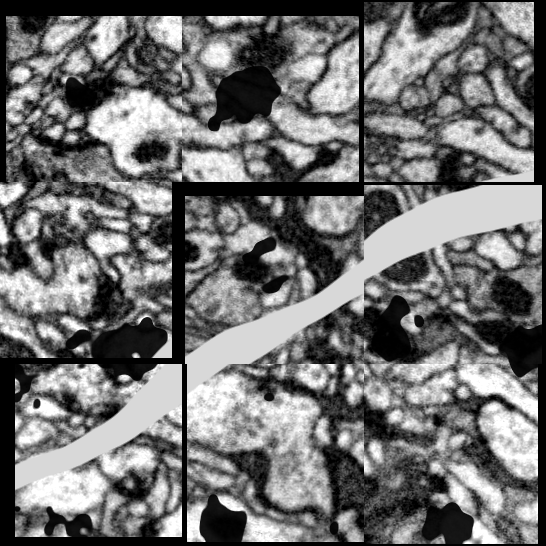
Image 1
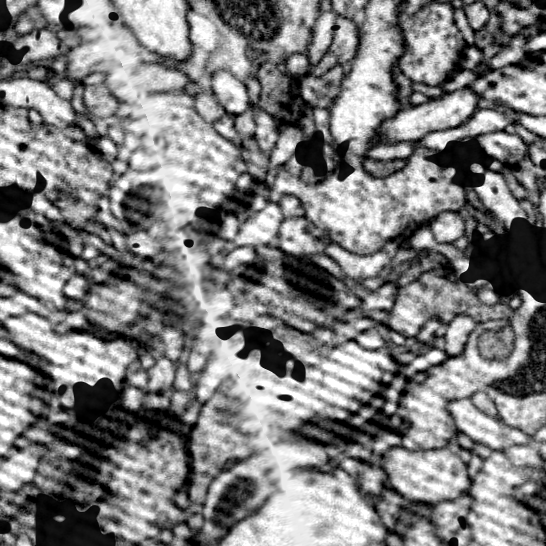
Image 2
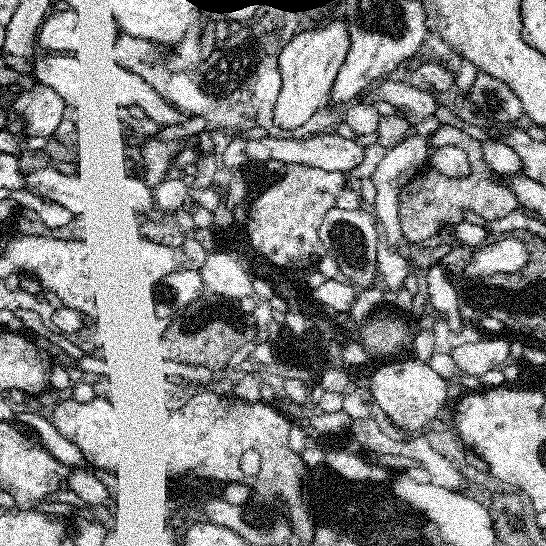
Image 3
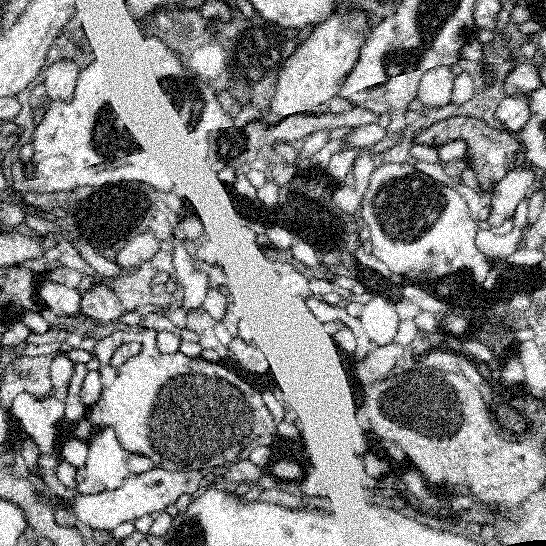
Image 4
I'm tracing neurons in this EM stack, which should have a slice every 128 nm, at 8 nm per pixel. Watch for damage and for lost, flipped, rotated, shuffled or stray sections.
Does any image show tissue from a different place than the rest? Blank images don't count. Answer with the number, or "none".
none

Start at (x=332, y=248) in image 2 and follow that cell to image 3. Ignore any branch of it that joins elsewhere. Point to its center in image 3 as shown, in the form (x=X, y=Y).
(x=68, y=321)

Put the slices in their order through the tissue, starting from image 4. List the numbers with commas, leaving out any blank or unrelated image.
4, 1, 3, 2

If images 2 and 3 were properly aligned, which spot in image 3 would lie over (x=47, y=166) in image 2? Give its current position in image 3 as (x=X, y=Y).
(x=444, y=192)

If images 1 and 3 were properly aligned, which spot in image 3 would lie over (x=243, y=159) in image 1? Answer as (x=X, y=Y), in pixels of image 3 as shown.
(x=206, y=193)

